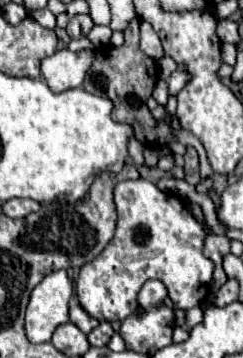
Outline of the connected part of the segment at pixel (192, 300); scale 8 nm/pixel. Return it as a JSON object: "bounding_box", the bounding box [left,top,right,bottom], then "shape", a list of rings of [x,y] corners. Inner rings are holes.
{"bounding_box":[77,178,215,322],"shape":[[[139,178],[139,180],[125,180],[119,182],[113,188],[113,200],[117,208],[117,224],[115,224],[115,236],[113,240],[105,246],[105,250],[91,262],[81,266],[79,278],[77,278],[77,298],[83,310],[97,318],[99,322],[123,322],[129,314],[135,312],[137,308],[137,292],[149,278],[161,280],[167,290],[169,298],[175,302],[175,308],[189,310],[193,306],[199,306],[203,298],[207,296],[207,288],[213,278],[215,262],[203,254],[203,244],[205,244],[205,228],[201,222],[193,218],[193,214],[183,206],[183,202],[167,192],[161,192],[155,184]]]}

